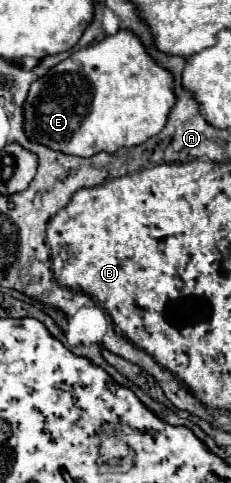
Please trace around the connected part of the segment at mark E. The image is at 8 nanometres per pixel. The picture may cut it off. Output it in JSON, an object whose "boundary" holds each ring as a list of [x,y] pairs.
{"boundary":[[[118,31],[116,35],[72,53],[66,61],[58,63],[44,77],[30,85],[28,97],[24,101],[24,133],[30,141],[66,155],[78,155],[86,159],[102,151],[114,155],[122,147],[140,145],[160,133],[170,109],[176,103],[172,85],[172,75],[156,65],[138,37],[130,31]]]}

